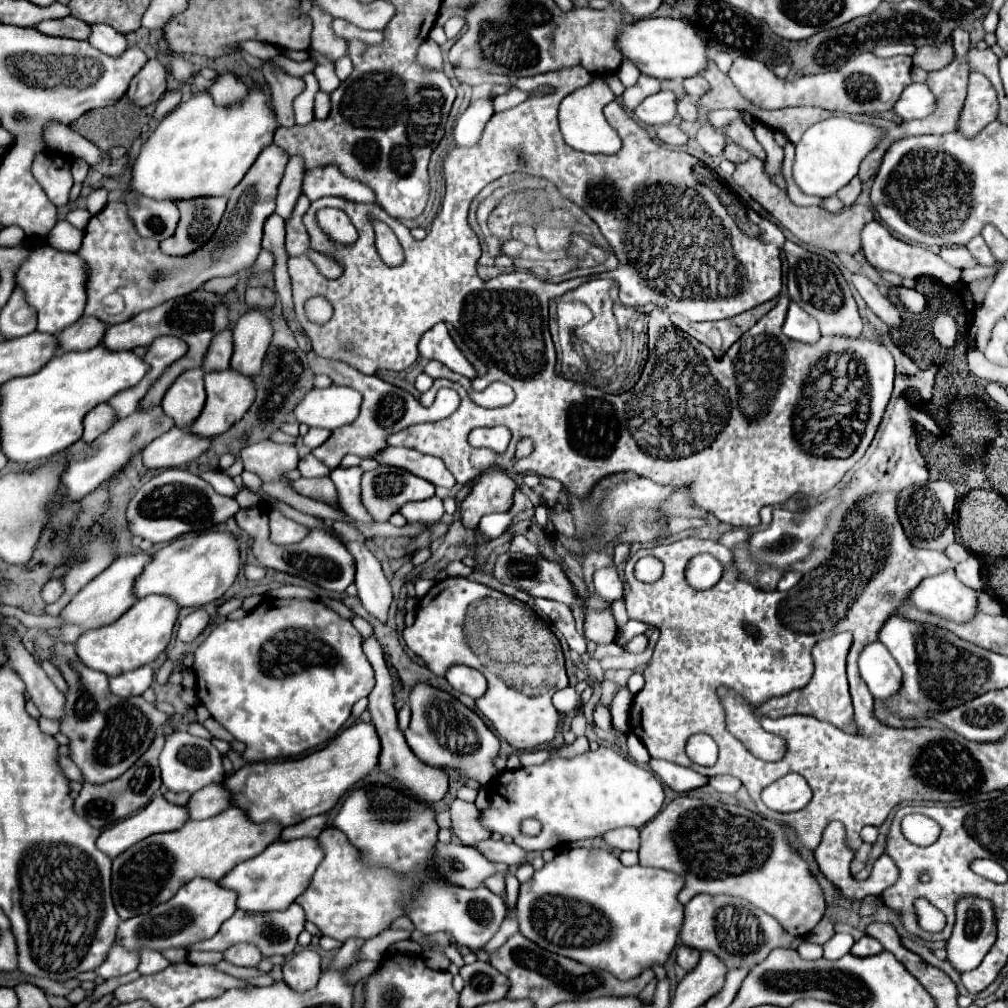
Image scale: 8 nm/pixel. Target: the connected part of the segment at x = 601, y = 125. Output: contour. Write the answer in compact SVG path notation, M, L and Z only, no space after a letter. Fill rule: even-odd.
M595 77L593 83L589 83L583 89L577 89L569 97L571 99L565 97L561 102L561 117L559 117L559 127L565 143L585 153L603 153L603 155L617 153L621 149L621 139L617 131L603 117L603 107L615 99L615 95L605 85L605 81L601 77ZM597 97L603 97L603 99L597 99Z

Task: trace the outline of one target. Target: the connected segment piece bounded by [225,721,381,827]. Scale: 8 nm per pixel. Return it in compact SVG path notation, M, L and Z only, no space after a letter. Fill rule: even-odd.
M357 721L343 729L323 749L301 759L247 763L225 779L225 787L233 793L233 805L245 809L253 821L277 821L283 827L289 827L307 817L331 811L355 783L377 767L379 753L381 743L375 725Z

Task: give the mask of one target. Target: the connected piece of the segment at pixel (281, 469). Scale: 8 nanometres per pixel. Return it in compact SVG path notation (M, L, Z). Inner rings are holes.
M269 439L241 449L241 459L245 469L257 473L263 481L287 481L283 473L299 463L295 445L277 445Z

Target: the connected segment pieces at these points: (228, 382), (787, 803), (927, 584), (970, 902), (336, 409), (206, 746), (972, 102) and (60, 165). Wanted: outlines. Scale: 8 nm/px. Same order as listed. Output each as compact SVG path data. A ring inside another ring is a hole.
M223 369L223 371L209 371L205 373L205 391L207 391L207 403L197 417L197 421L189 427L191 433L203 435L203 437L217 437L225 433L235 421L247 413L251 403L255 401L255 381L253 377L245 377L243 373L237 373L235 369Z
M789 773L765 787L761 797L769 809L789 813L803 809L811 801L811 787L799 773Z
M955 571L923 579L913 591L911 601L917 609L953 623L969 623L977 613L977 591L965 587L955 577Z
M965 897L957 905L957 921L955 921L953 933L951 933L949 941L947 941L947 961L959 973L971 971L983 961L983 957L991 949L995 937L997 937L997 927L995 927L995 917L993 917L991 903L983 901L979 897Z
M331 385L325 389L311 389L297 405L295 417L309 427L337 429L357 419L361 407L361 393L351 387Z
M175 731L167 735L165 747L159 755L159 767L161 767L161 779L169 791L195 793L209 783L219 783L225 779L223 765L221 765L221 753L211 745L211 741L193 737L187 731Z
M971 73L967 99L957 121L957 131L963 137L975 137L977 133L981 133L981 129L985 129L985 125L997 119L997 111L997 93L989 79L981 73Z
M55 153L37 155L33 161L33 177L39 181L53 205L67 205L73 187L71 161L63 161L63 157L57 157Z

